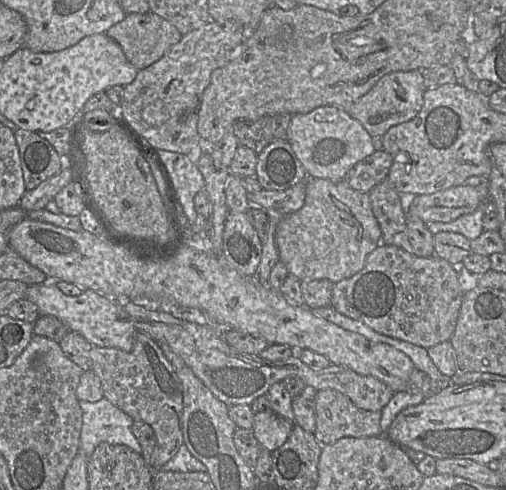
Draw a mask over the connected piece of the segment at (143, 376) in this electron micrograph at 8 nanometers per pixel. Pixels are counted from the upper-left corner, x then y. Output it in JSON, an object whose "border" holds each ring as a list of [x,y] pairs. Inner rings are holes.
{"border":[[[137,330],[134,332],[131,351],[93,346],[90,358],[92,371],[101,380],[104,398],[134,421],[141,421],[152,427],[156,446],[151,456],[150,468],[153,471],[161,470],[184,444],[182,385],[172,364],[155,340]]]}

